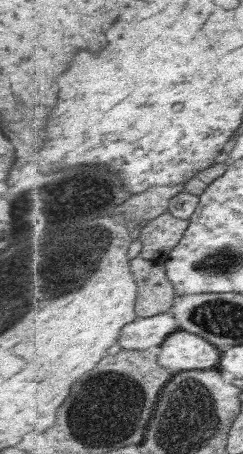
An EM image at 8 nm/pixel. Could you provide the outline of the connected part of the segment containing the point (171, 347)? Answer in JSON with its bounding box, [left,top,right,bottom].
[159,329,223,371]

